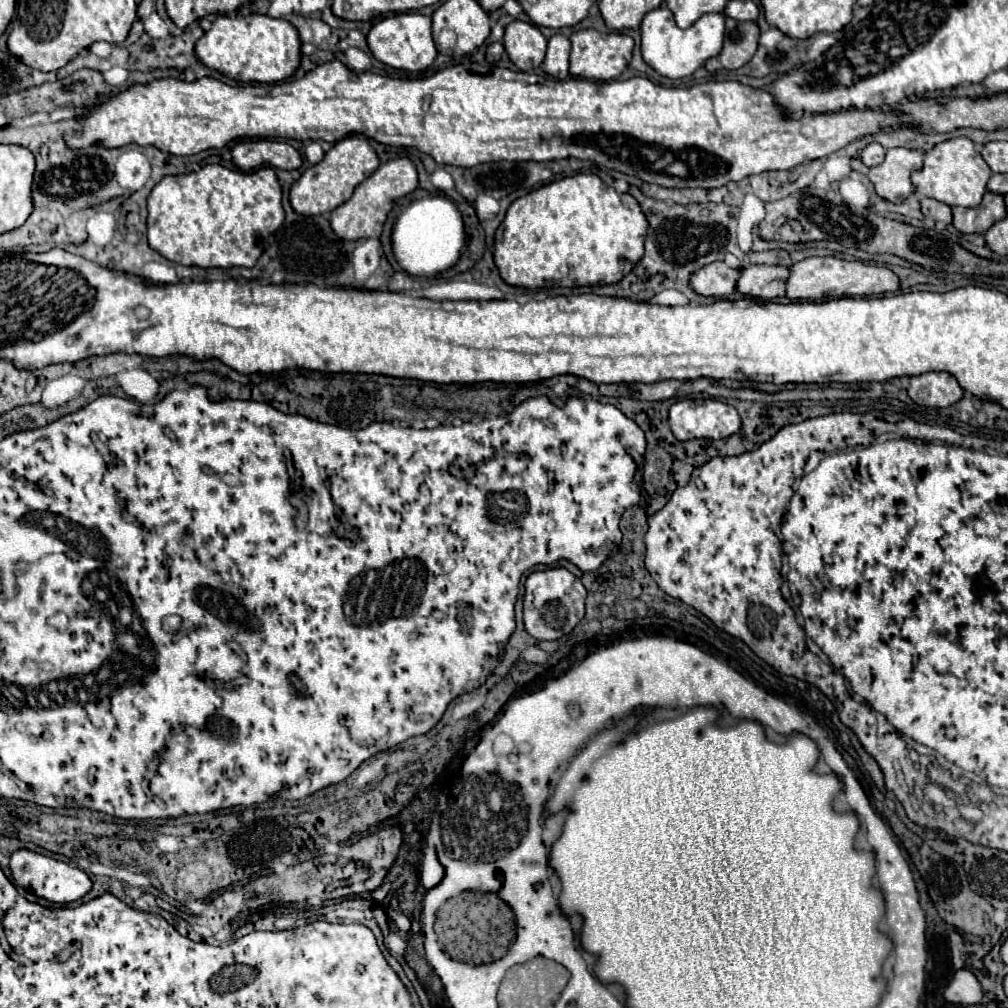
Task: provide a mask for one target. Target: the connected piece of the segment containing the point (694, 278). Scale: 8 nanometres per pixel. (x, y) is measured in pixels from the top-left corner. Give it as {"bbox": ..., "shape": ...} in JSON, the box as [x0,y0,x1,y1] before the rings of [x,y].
{"bbox":[691,261,741,297],"shape":[[[715,261],[691,275],[691,287],[695,293],[707,295],[707,297],[733,295],[735,281],[739,281],[739,273],[741,273],[739,269],[733,269],[723,261]]]}

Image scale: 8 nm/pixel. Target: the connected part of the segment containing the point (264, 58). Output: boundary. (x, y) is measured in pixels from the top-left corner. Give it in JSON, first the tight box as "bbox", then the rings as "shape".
{"bbox":[195,13,301,83],"shape":[[[251,13],[249,17],[231,19],[217,17],[211,29],[197,41],[195,55],[197,59],[239,83],[279,83],[295,73],[301,61],[301,41],[297,29],[285,19],[273,19],[269,15]]]}

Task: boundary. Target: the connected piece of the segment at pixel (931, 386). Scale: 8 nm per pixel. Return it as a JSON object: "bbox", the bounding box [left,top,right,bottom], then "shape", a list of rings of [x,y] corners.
{"bbox":[909,371,963,407],"shape":[[[929,371],[911,377],[909,397],[925,407],[951,407],[963,397],[963,389],[951,373]]]}

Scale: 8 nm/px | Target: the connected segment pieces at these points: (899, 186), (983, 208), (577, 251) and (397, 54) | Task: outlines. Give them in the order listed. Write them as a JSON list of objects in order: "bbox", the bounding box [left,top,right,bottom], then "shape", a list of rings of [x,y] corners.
[{"bbox":[869,149,923,203],"shape":[[[889,149],[881,165],[871,167],[869,179],[879,197],[891,203],[903,203],[915,189],[911,173],[923,169],[923,151],[915,149]]]},{"bbox":[953,193,1007,233],"shape":[[[985,193],[983,203],[975,209],[953,207],[953,225],[961,233],[985,233],[993,223],[1007,217],[1003,195]]]},{"bbox":[495,173,647,289],"shape":[[[579,173],[547,183],[511,203],[503,221],[503,239],[495,247],[495,265],[507,285],[525,289],[619,283],[643,257],[647,227],[647,219],[633,195],[617,193],[596,174]]]},{"bbox":[367,13,437,71],"shape":[[[397,13],[381,19],[371,27],[367,43],[375,59],[395,69],[425,71],[437,57],[437,49],[431,35],[431,17],[425,17],[421,13]]]}]

